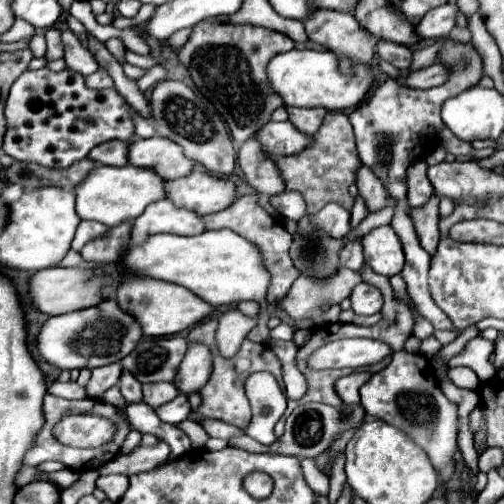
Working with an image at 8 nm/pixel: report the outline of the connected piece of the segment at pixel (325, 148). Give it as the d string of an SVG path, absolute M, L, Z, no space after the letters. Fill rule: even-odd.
M328 111L322 127L318 129L318 135L314 135L314 143L298 155L280 157L276 163L278 163L280 175L286 181L286 189L294 189L302 193L308 205L308 215L318 213L326 201L328 203L336 201L336 203L342 203L346 209L352 209L354 199L346 191L346 183L354 183L356 171L360 169L362 161L358 157L352 125L346 113Z

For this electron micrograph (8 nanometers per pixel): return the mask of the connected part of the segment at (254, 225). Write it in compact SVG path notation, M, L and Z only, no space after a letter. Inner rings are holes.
M244 195L238 197L228 209L220 211L220 213L212 213L204 217L204 223L208 229L232 229L238 235L244 235L246 239L250 239L256 247L260 247L266 265L270 267L272 273L272 281L270 281L270 291L268 291L268 301L274 303L274 299L278 299L278 295L286 295L288 287L292 287L294 279L298 277L296 267L292 265L290 259L290 243L292 243L292 235L286 231L286 227L280 221L276 221L274 217L268 215L268 211L264 207L258 205L258 195Z

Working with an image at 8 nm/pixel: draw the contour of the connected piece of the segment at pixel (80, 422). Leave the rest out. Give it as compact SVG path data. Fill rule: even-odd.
M66 415L66 419L54 427L54 433L60 443L77 448L96 448L108 441L108 419L96 415Z

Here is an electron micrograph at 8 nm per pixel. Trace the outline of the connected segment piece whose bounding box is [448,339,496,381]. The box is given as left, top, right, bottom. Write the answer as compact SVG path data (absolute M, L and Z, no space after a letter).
M472 339L468 341L468 345L464 347L464 351L456 357L452 357L448 361L448 367L470 367L472 371L476 371L476 375L480 377L480 381L492 379L494 377L494 365L490 361L490 355L494 351L494 343L484 341L484 339Z

